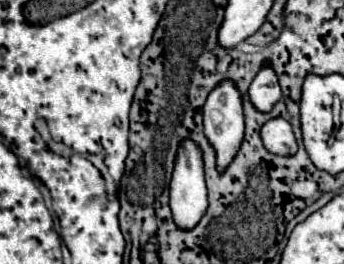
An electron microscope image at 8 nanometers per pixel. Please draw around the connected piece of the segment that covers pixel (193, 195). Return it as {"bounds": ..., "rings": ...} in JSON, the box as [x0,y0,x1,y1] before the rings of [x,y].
{"bounds":[170,140,208,230],"rings":[[[186,140],[182,142],[176,158],[176,168],[170,182],[170,210],[174,224],[182,230],[194,228],[206,214],[208,198],[204,184],[204,166],[200,148]]]}

